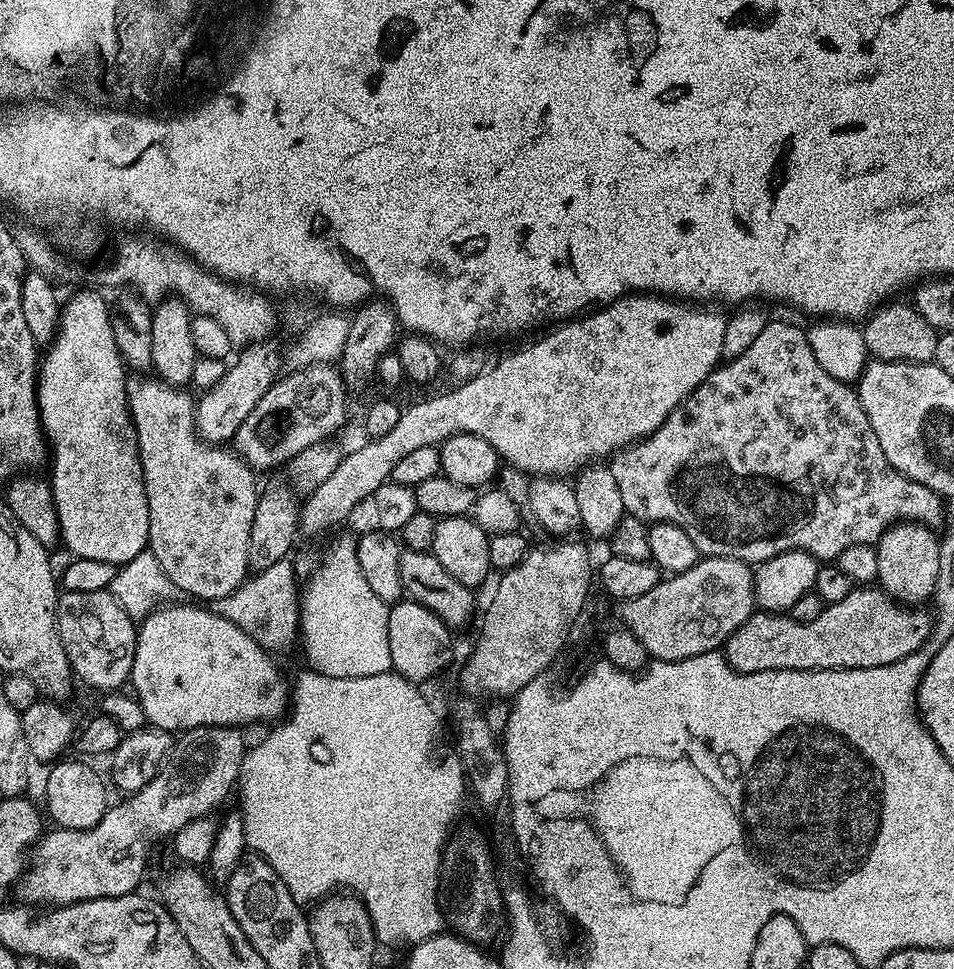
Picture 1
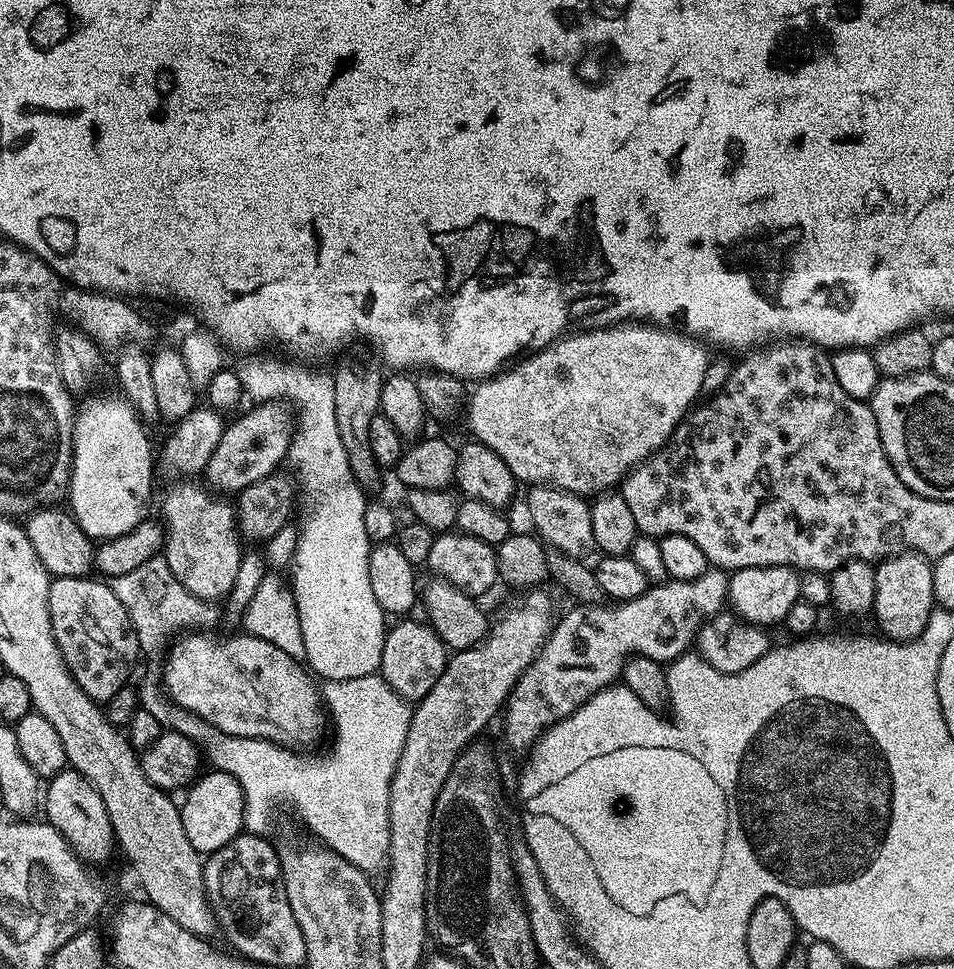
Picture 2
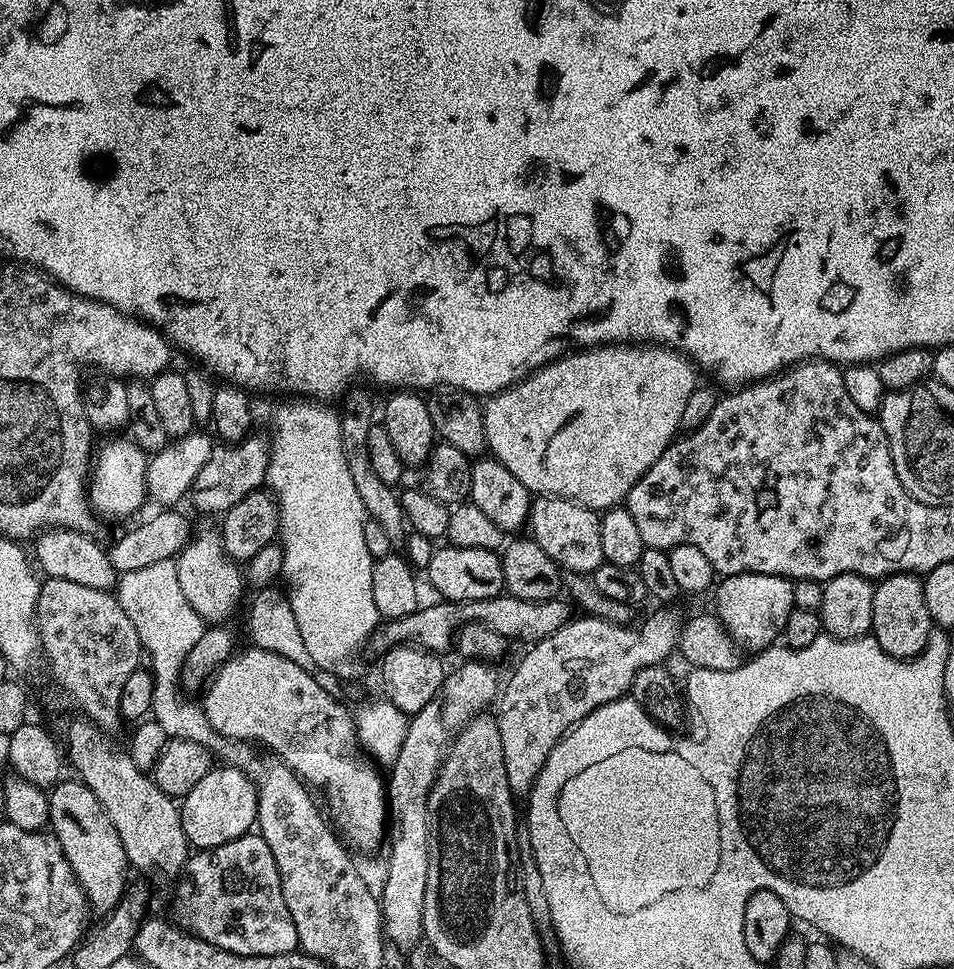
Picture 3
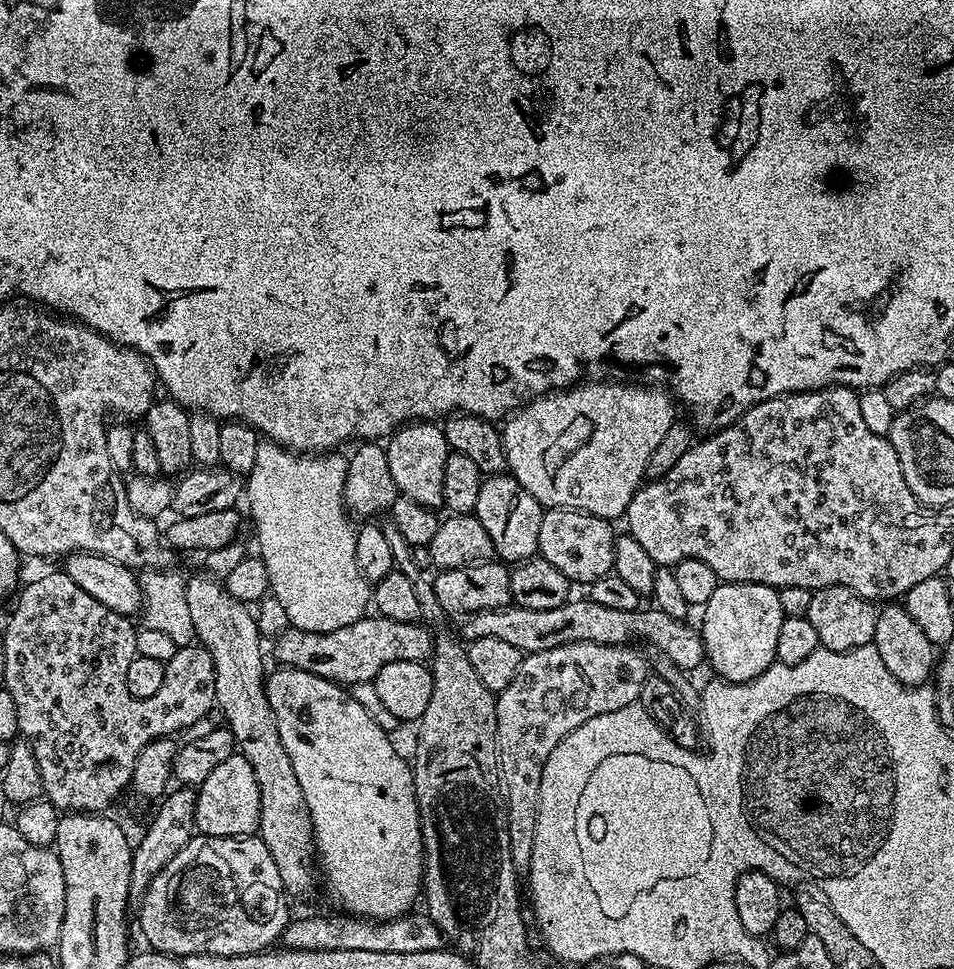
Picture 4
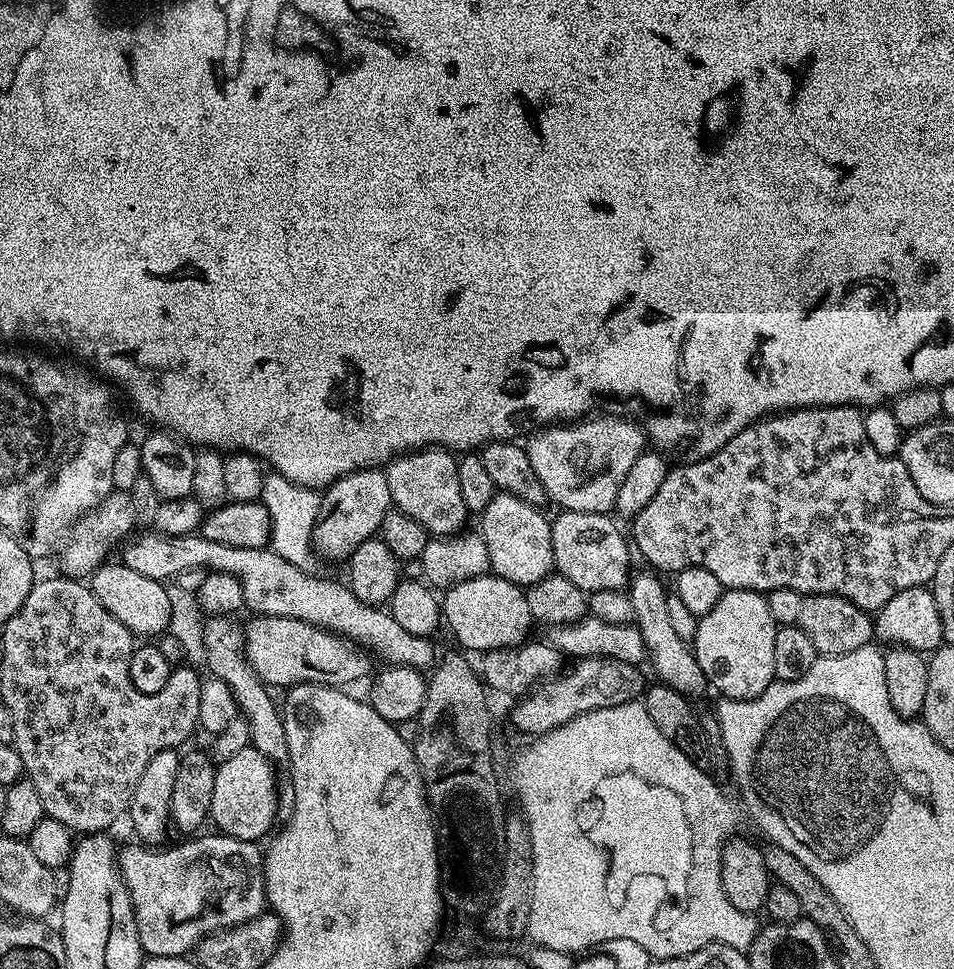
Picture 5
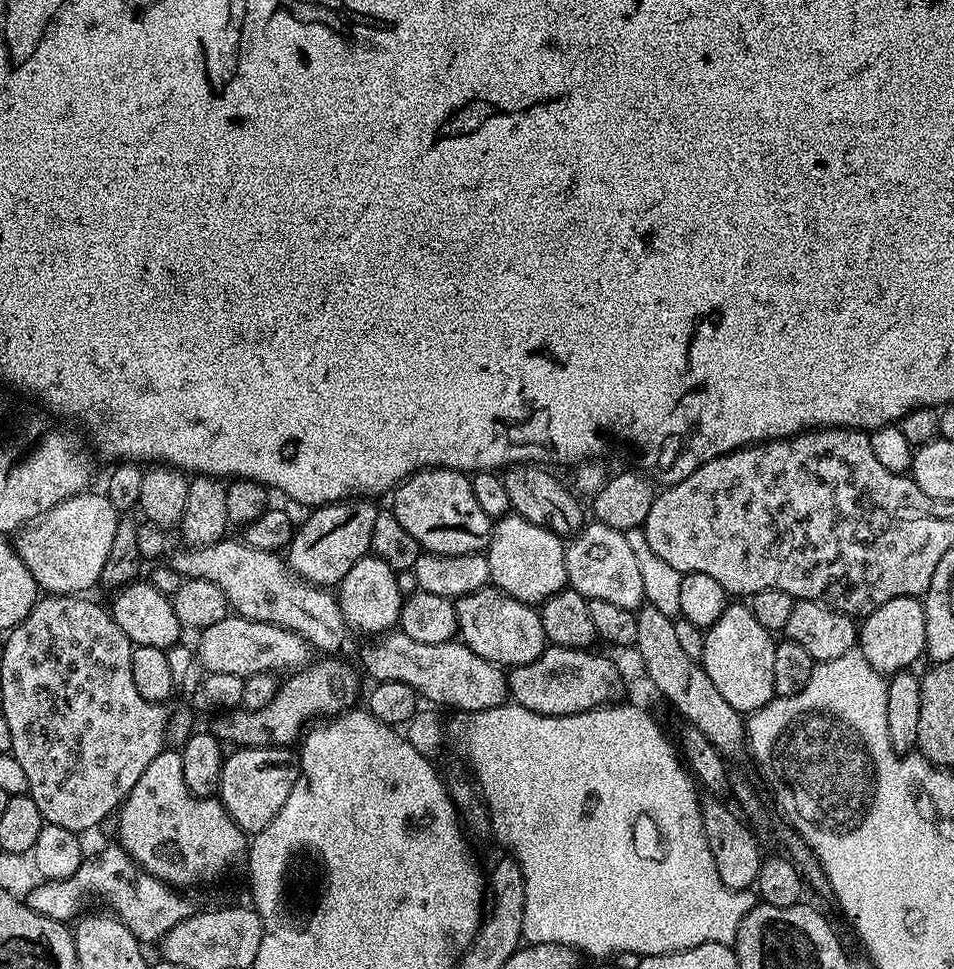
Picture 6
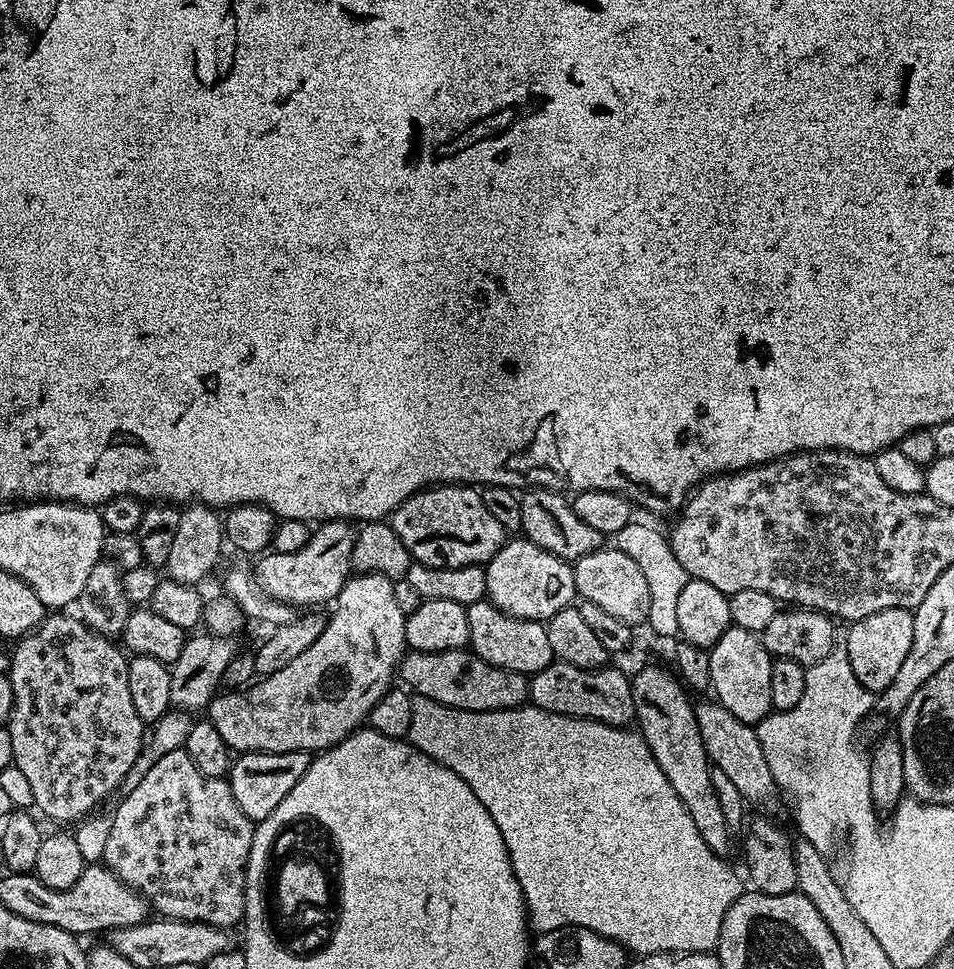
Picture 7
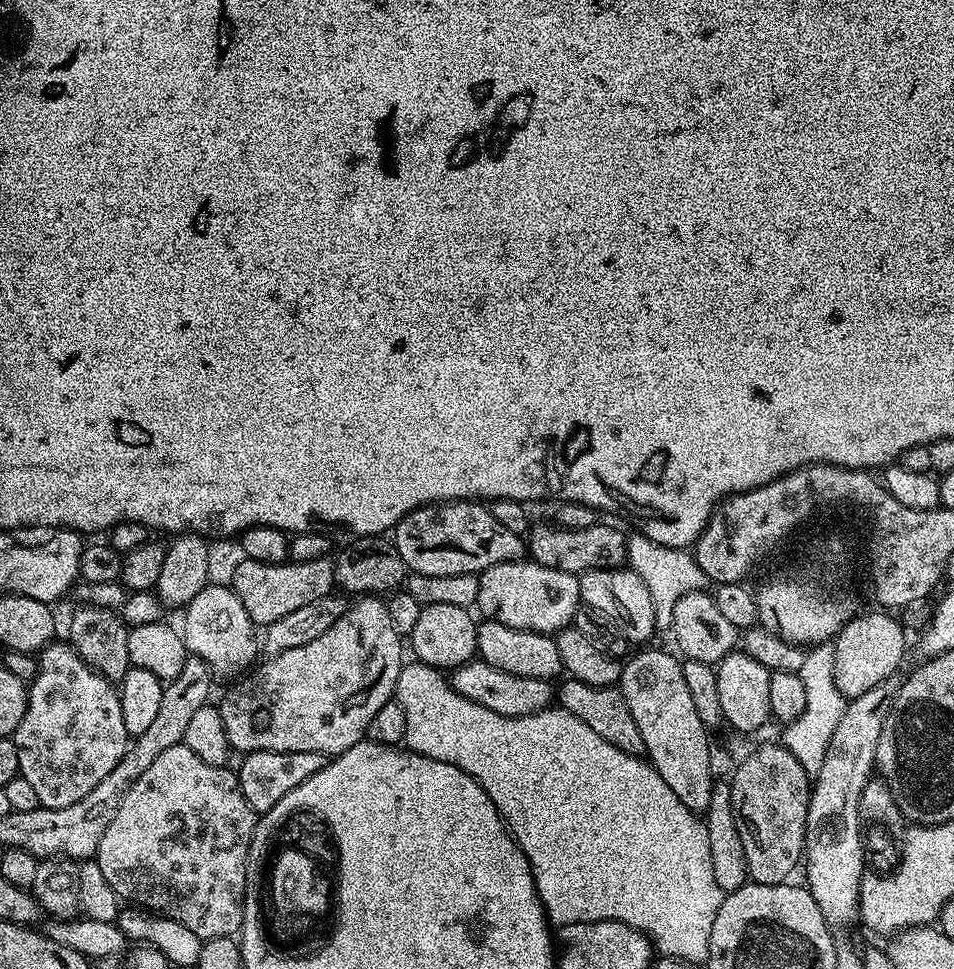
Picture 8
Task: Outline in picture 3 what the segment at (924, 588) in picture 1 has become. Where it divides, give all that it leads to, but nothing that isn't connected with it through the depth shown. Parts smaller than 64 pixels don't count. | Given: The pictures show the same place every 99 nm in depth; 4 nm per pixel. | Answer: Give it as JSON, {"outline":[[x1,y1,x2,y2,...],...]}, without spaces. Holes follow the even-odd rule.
{"outline":[[899,572,893,576,886,576,874,587,874,618,872,619,872,631,870,635,876,639,878,646,886,650,899,660,908,660,911,656,919,656,921,650,926,646,930,634,934,630,930,610,926,610,924,601,924,582,919,575,911,572]]}

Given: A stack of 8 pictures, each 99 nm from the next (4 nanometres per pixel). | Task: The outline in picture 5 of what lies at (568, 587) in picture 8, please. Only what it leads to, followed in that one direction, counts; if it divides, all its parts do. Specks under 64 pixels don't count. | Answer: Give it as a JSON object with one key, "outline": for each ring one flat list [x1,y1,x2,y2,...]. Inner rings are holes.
{"outline":[[497,491,496,496,486,506,486,510,479,513,478,525,486,542,486,550,490,550,491,575,506,578,506,582,514,582,521,586,527,586,538,582,542,578,553,575,556,563,554,562,554,546,552,545,552,520,540,513,537,505,526,502,509,492]]}

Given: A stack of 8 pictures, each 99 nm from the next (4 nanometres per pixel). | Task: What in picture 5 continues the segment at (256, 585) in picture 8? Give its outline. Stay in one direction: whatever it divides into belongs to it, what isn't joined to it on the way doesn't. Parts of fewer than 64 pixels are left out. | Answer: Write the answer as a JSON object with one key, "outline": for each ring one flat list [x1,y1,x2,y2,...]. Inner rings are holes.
{"outline":[[379,467,358,468,355,472,339,476,323,489,320,513,312,531,312,547,317,553,325,552,332,560,347,561,362,542,379,533,382,518,386,518,390,511,393,511,390,486]]}

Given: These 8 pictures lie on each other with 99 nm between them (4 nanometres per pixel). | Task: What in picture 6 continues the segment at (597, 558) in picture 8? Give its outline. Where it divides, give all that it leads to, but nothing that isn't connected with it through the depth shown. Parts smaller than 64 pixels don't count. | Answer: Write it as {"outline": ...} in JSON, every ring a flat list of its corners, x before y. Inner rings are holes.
{"outline":[[514,464,503,473,506,494,510,494,512,512,526,518,526,522,534,522,534,526,548,528,556,536,571,538,586,523,586,508,576,501,577,493,567,488,547,467,539,464]]}

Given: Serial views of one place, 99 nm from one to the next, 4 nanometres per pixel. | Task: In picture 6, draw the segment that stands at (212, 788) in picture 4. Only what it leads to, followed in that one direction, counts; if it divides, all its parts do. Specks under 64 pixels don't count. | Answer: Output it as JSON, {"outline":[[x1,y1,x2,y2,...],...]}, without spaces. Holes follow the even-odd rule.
{"outline":[[237,747,236,752,226,757,220,775,219,803,230,814,230,818,246,834,261,832,274,814,282,810,290,790,300,777,300,758,291,747,283,748,246,748]]}

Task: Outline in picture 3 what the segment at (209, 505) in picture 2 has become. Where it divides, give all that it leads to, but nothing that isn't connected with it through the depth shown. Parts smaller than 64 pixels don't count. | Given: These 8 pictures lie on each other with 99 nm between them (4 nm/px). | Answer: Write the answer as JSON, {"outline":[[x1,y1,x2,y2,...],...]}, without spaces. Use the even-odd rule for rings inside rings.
{"outline":[[197,527,175,562,178,586,182,586,183,596,189,600,190,606,194,606,194,610,198,610,200,617,209,625,231,621,246,589,246,580,241,565,224,555,219,531,215,527]]}

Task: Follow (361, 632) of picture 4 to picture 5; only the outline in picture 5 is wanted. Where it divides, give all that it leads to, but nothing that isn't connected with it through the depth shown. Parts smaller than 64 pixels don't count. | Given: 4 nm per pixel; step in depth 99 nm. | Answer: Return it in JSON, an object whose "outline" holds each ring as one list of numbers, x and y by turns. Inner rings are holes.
{"outline":[[256,616,249,624,243,625,243,630,244,657,263,683,269,686,277,684,281,690,294,684,348,686,344,684,352,684,373,671,373,657,359,644,298,618]]}

